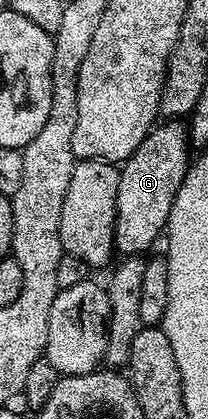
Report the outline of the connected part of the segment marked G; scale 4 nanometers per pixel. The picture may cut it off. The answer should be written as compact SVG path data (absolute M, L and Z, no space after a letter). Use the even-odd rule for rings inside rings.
M167 119L161 124L145 136L143 143L139 143L139 147L135 147L135 151L120 166L113 248L125 257L148 254L148 249L156 241L158 244L169 222L171 203L175 203L175 195L191 164L191 142L186 122Z

